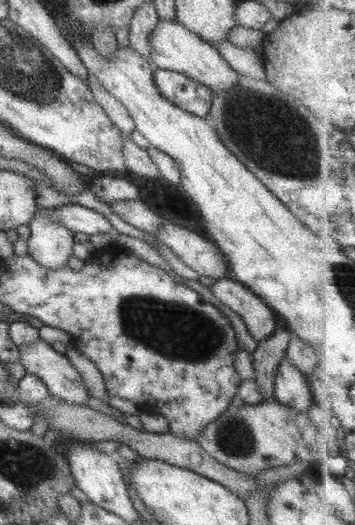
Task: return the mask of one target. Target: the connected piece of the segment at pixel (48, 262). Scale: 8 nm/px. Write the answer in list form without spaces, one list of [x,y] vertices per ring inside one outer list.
[[[39,206],[27,227],[29,227],[30,232],[30,236],[26,240],[27,254],[31,256],[31,259],[36,261],[41,267],[51,271],[65,267],[69,255],[72,254],[73,234],[50,217],[49,209]]]

